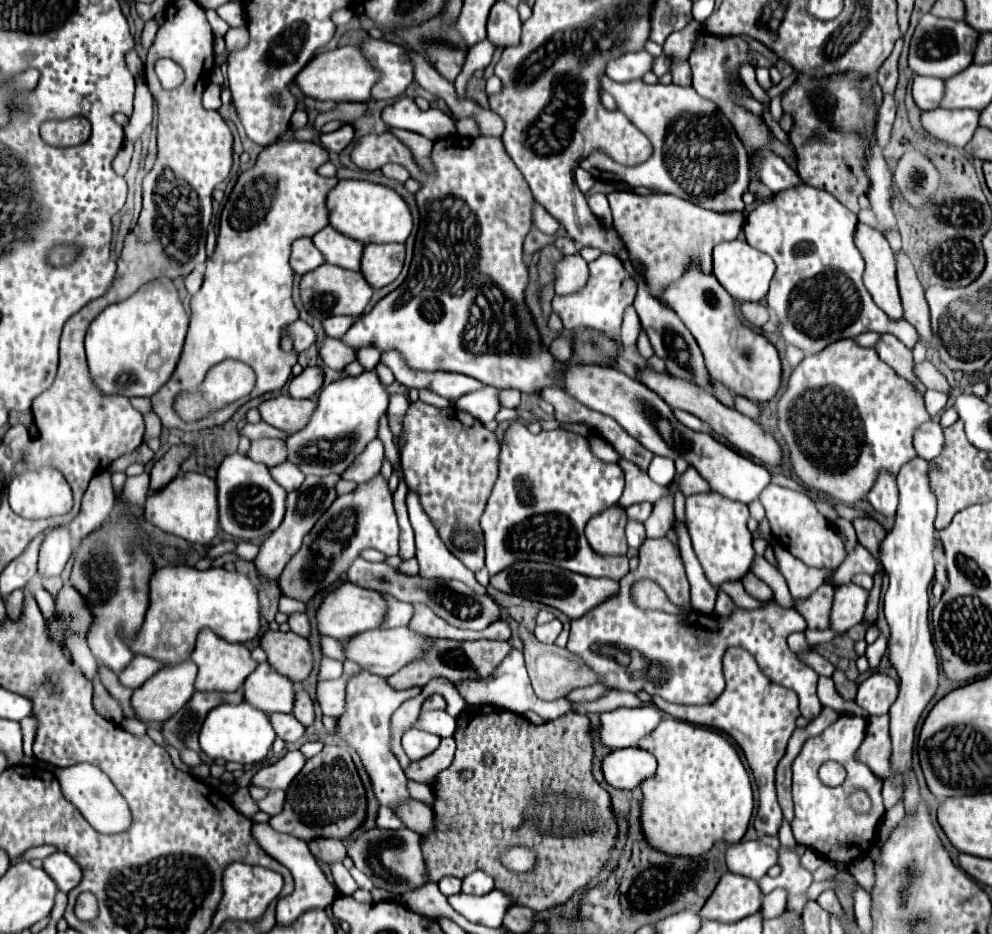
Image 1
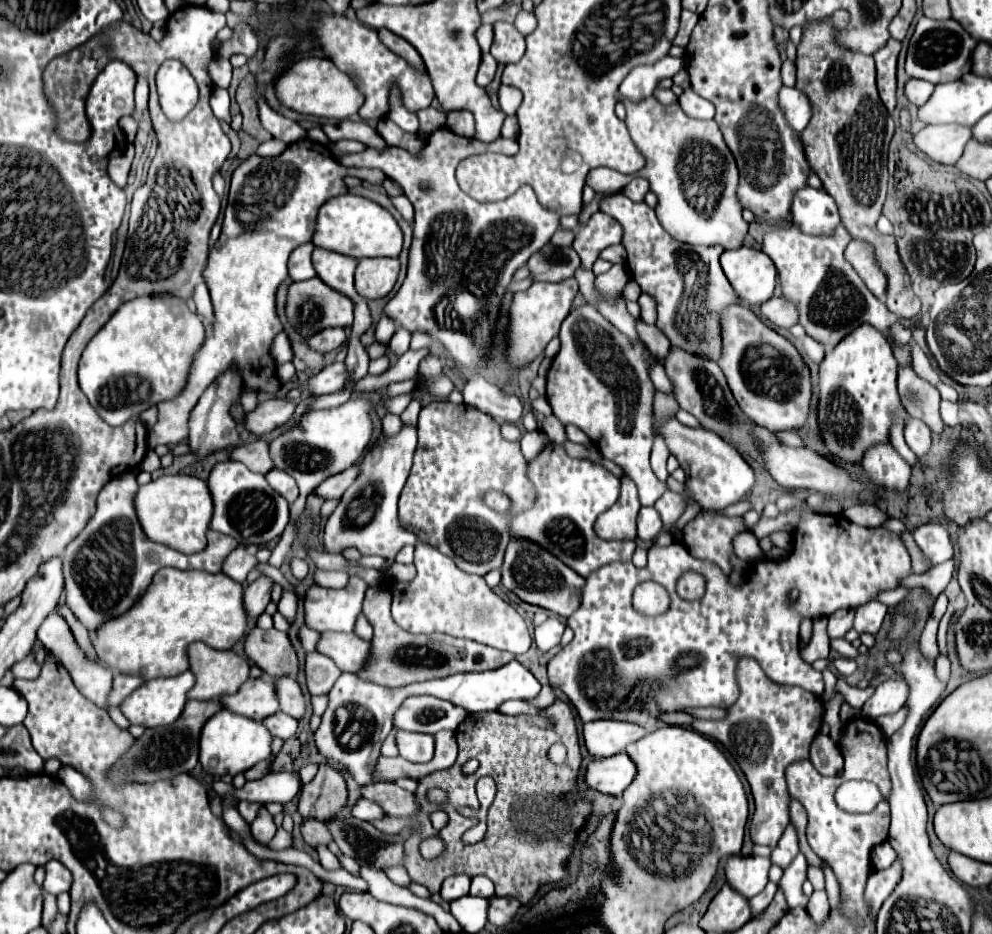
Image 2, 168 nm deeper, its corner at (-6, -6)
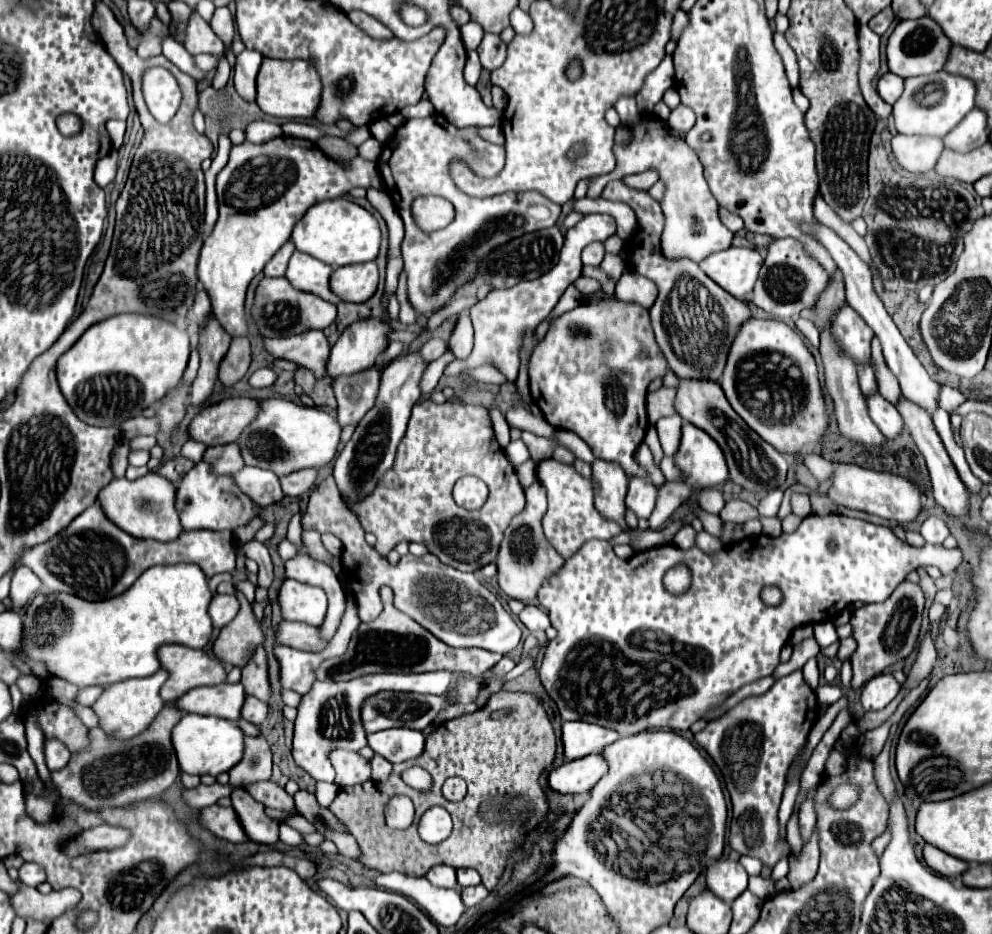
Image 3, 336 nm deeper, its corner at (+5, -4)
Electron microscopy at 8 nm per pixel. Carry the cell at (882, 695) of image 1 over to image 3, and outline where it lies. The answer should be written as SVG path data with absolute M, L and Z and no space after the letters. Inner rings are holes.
M882 673L876 675L872 681L868 681L862 687L860 693L860 703L864 711L878 711L884 709L900 691L900 683L890 675L890 673Z

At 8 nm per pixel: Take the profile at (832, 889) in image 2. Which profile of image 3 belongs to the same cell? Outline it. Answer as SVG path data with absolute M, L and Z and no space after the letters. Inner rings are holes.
M812 791L806 799L806 803L800 809L798 815L798 825L800 825L800 835L802 835L802 843L808 843L808 839L812 837L814 825L816 825L816 815L812 815Z

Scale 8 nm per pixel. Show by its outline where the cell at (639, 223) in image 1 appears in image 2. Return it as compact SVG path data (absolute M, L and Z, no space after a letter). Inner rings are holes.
M623 193L603 199L599 211L615 217L623 225L627 267L639 287L657 299L657 329L665 333L671 345L719 361L723 349L723 339L719 337L719 313L727 305L741 303L719 265L723 247L691 247L675 241L657 221L655 209L643 201L635 203Z

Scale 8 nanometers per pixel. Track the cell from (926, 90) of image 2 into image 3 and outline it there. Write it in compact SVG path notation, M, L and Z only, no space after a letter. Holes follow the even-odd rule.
M886 73L886 75L880 77L880 81L878 81L878 93L880 93L880 97L886 103L894 105L900 99L902 91L904 91L904 79L902 77L898 77L894 73Z

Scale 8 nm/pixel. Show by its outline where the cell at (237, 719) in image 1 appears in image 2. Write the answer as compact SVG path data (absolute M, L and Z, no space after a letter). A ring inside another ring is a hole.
M221 709L215 717L209 717L199 737L199 763L209 775L237 775L249 767L265 761L271 755L271 733L261 721L247 719L243 715Z

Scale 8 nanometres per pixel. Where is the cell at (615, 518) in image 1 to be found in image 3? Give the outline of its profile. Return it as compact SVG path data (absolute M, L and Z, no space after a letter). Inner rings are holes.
M596 459L592 463L592 481L594 481L594 505L598 513L614 523L618 523L622 529L628 529L626 525L626 491L628 491L628 477L616 463L604 463Z

